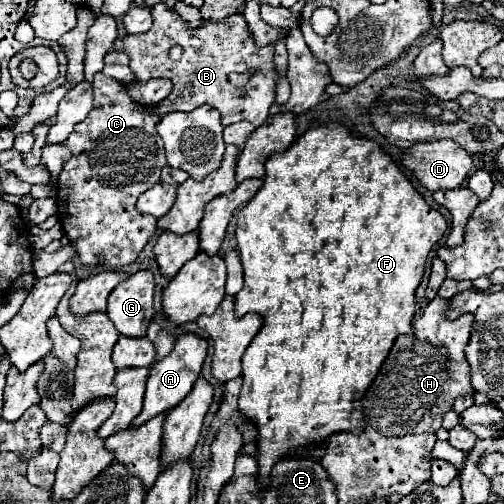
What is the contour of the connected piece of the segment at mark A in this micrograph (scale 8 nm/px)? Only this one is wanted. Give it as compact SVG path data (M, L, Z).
M192 332L180 334L178 340L174 342L172 352L168 356L160 358L158 362L154 362L154 366L150 368L146 396L144 396L144 408L134 418L132 426L140 426L140 424L148 422L150 418L154 418L158 412L168 412L170 408L174 408L178 404L178 400L182 400L192 390L192 384L202 370L202 362L206 358L206 352L208 352L208 342L204 338L200 338L198 334L192 334Z

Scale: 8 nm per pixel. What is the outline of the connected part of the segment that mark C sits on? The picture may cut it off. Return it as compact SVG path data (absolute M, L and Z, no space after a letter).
M102 72L94 76L92 86L94 108L62 142L72 154L58 176L58 216L82 264L124 268L156 234L156 218L140 214L136 200L160 182L160 170L166 166L162 138L156 132L160 118L138 112L138 104L124 92L124 86Z

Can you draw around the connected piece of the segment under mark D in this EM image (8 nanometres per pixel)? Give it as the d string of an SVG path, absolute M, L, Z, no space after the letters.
M434 140L434 142L414 144L410 150L406 150L406 156L402 162L406 168L414 170L416 178L430 192L460 188L464 184L464 180L468 178L468 174L472 172L472 166L474 166L472 156L460 144L454 144L454 140Z

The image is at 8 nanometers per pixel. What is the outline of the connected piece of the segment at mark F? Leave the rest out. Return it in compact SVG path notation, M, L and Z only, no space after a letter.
M328 122L324 126L306 130L296 142L286 150L268 158L264 186L258 194L238 212L238 252L244 266L244 288L236 294L236 316L244 316L246 312L256 312L262 316L264 324L256 338L250 342L248 350L242 356L242 378L244 386L240 392L240 410L256 424L258 428L258 478L266 480L276 460L288 456L290 448L326 442L334 432L362 432L362 406L358 398L364 396L366 388L378 374L386 354L390 352L398 334L412 334L412 316L414 316L414 292L424 276L426 258L432 246L446 232L444 216L430 208L422 194L414 188L414 184L406 178L406 174L398 168L394 158L384 152L378 142L370 138L354 136L340 122Z

